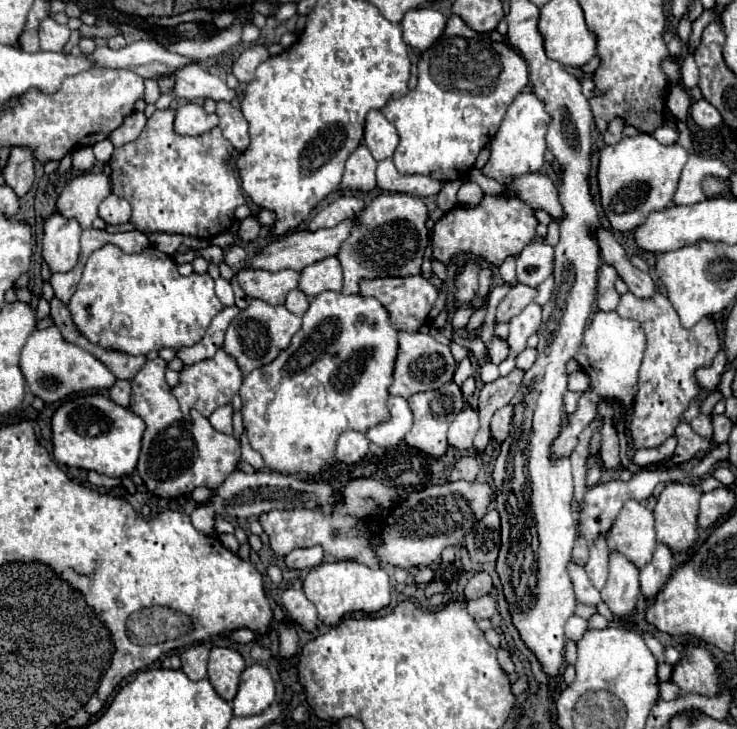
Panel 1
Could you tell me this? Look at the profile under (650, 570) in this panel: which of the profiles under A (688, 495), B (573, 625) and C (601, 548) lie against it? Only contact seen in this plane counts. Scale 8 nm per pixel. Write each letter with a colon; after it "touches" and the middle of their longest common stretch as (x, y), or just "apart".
A: touches (667, 545)
B: apart
C: apart

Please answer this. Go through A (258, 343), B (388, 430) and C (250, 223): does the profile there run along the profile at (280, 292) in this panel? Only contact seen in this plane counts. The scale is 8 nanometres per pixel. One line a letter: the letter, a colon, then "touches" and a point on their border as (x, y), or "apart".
A: touches (268, 302)
B: apart
C: apart

